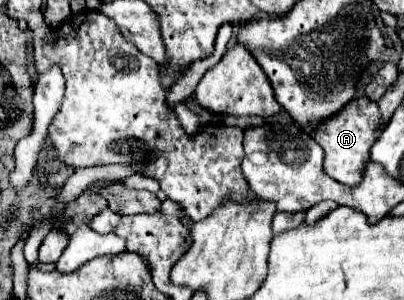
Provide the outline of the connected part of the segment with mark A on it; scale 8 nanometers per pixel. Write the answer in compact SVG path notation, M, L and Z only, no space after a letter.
M365 96L351 100L339 114L335 114L335 118L331 118L331 122L327 122L327 126L323 126L323 130L315 130L313 138L325 150L325 160L323 160L325 172L333 180L345 186L361 184L365 166L369 162L369 148L373 146L373 142L379 138L381 132L383 132L383 118L379 104Z

